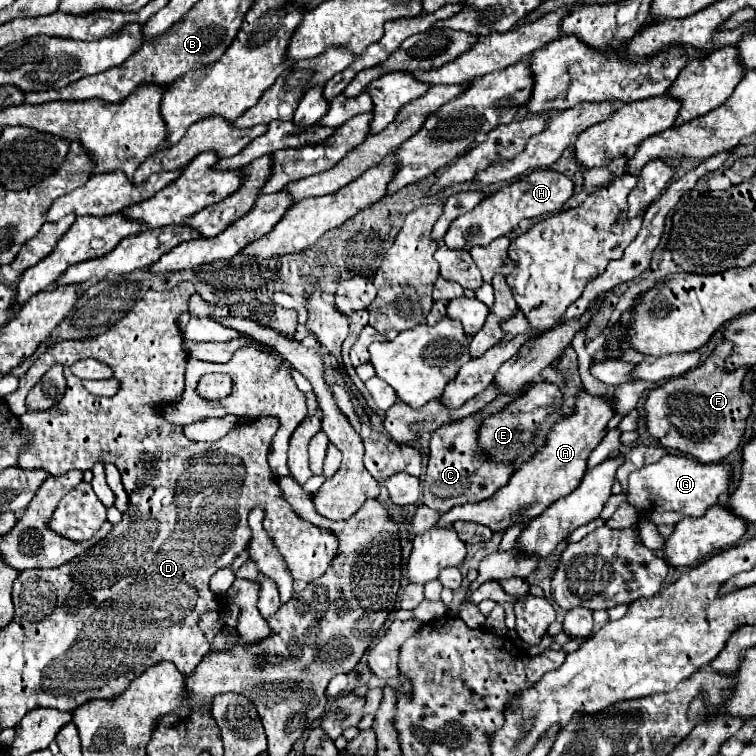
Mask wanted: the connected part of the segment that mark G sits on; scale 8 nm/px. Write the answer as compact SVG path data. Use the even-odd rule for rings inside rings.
M666 455L658 463L644 465L630 473L628 501L642 513L678 511L686 517L700 517L708 507L718 503L718 497L728 491L732 467L730 463L700 463L684 455Z

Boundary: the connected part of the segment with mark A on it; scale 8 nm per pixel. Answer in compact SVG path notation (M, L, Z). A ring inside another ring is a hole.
M580 389L576 393L574 413L552 425L544 447L538 453L534 453L526 463L522 463L502 489L498 489L488 501L454 507L452 511L444 513L436 525L450 527L456 519L468 519L468 521L476 521L480 525L490 527L492 533L506 531L510 525L518 523L520 517L522 517L522 523L526 525L528 521L544 513L544 509L548 509L554 501L558 501L564 495L570 495L580 485L588 469L586 465L588 457L604 439L606 425L614 413L616 409L610 399L592 395L586 389Z

